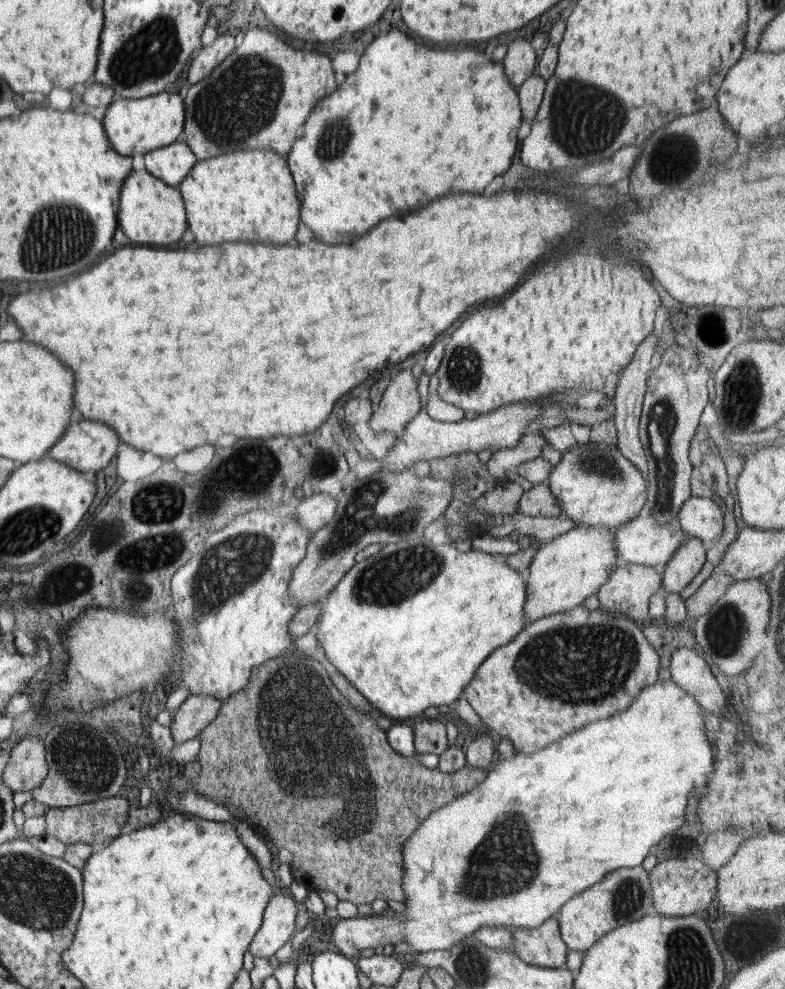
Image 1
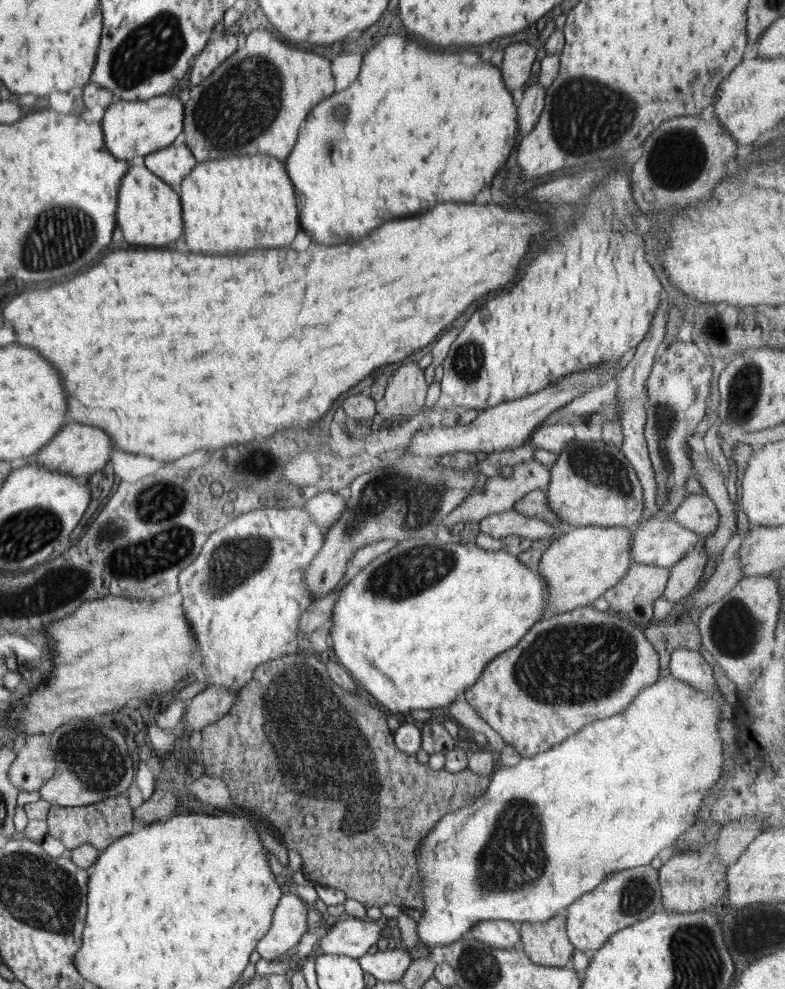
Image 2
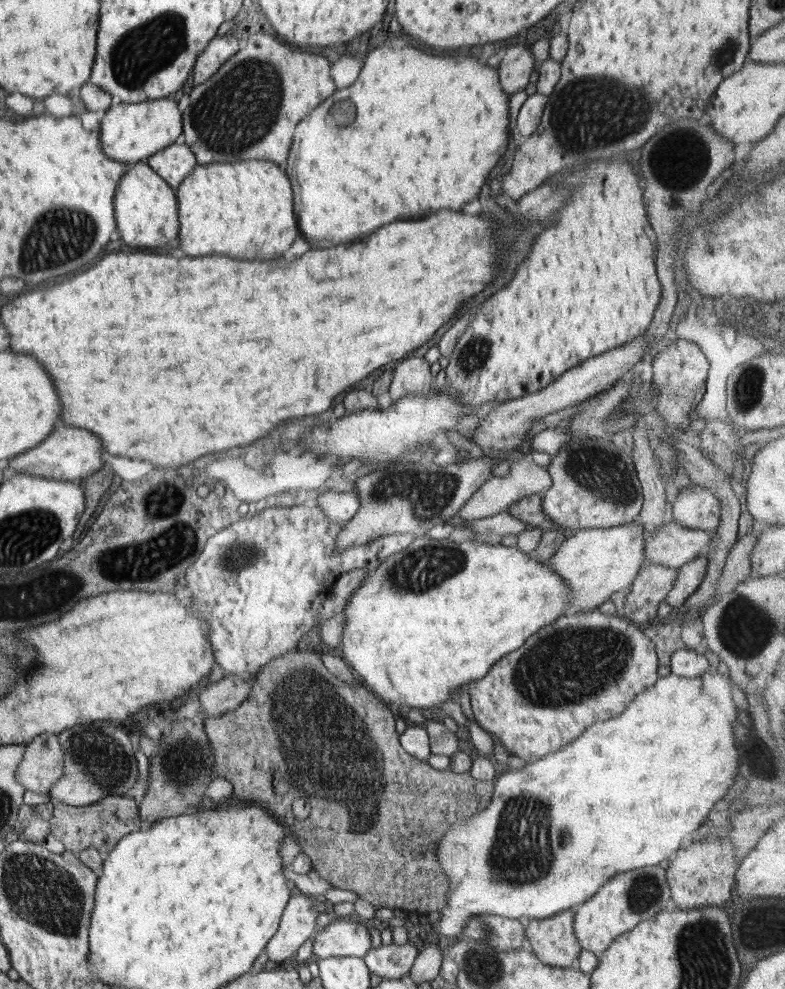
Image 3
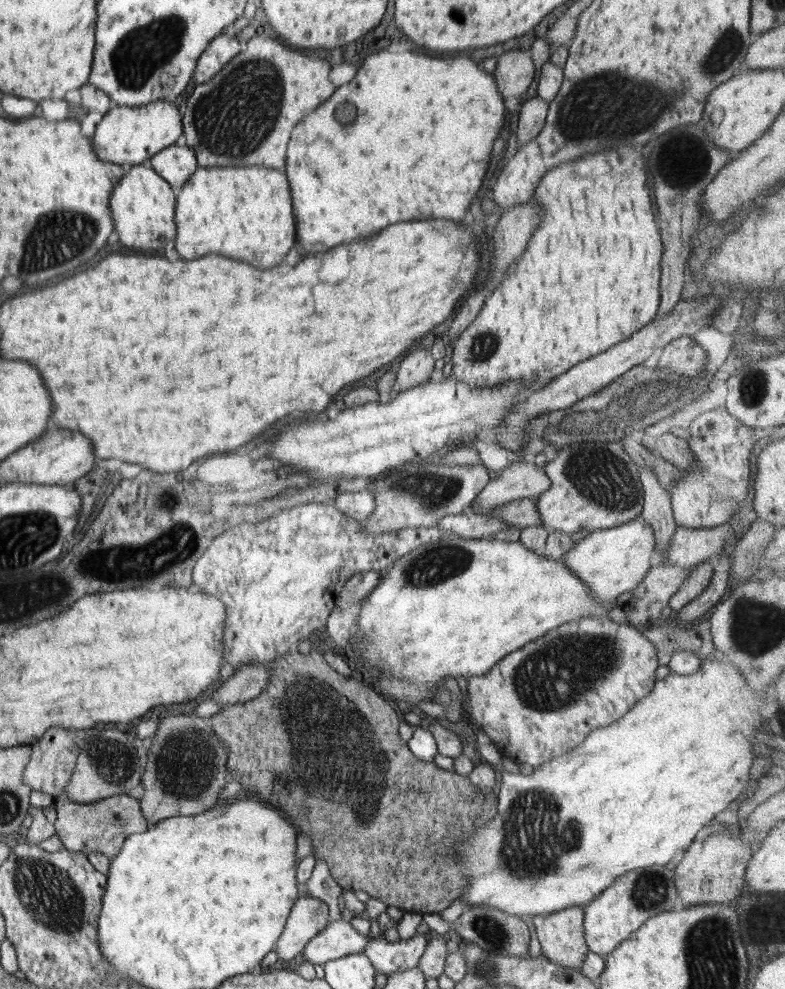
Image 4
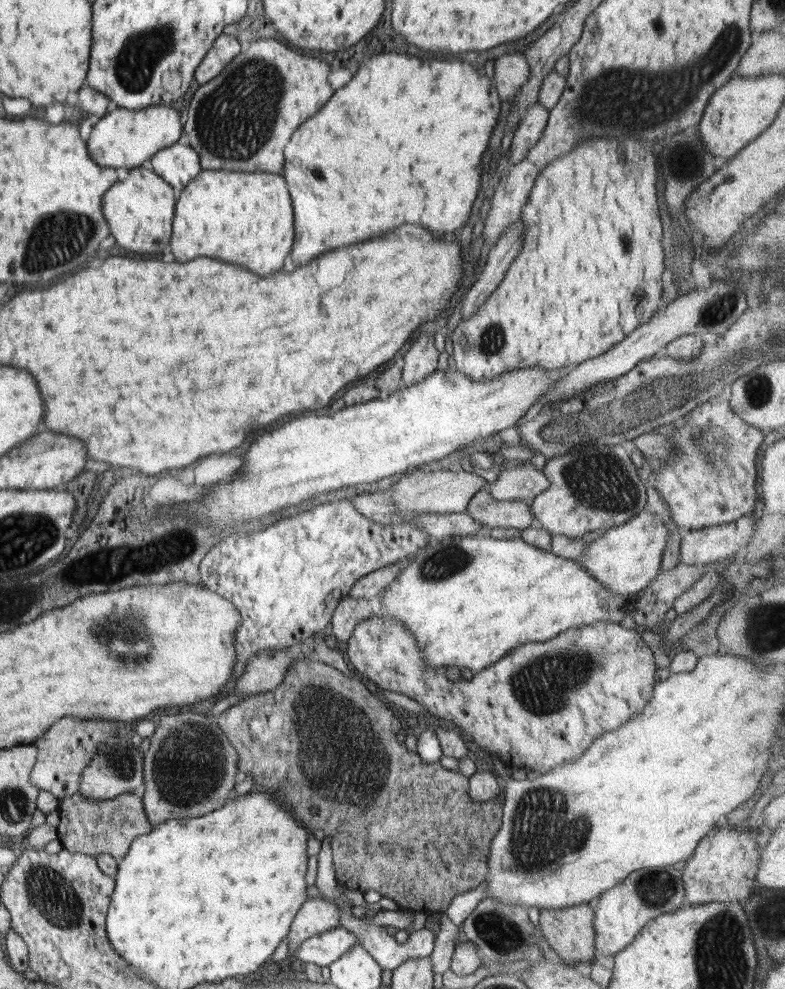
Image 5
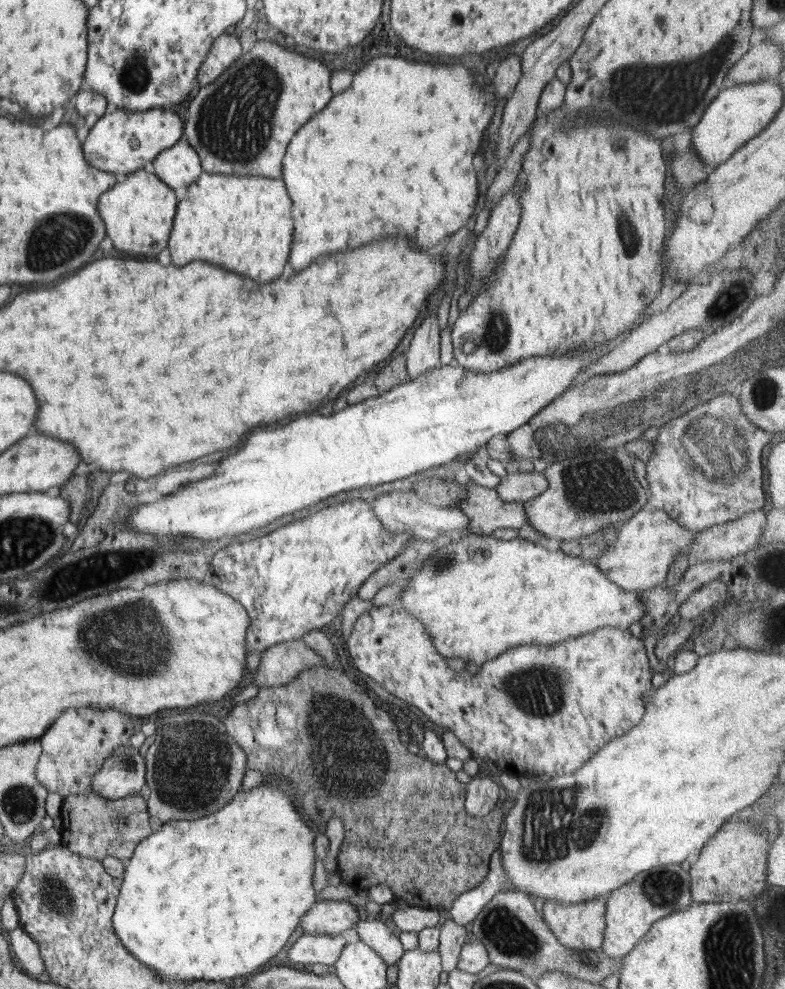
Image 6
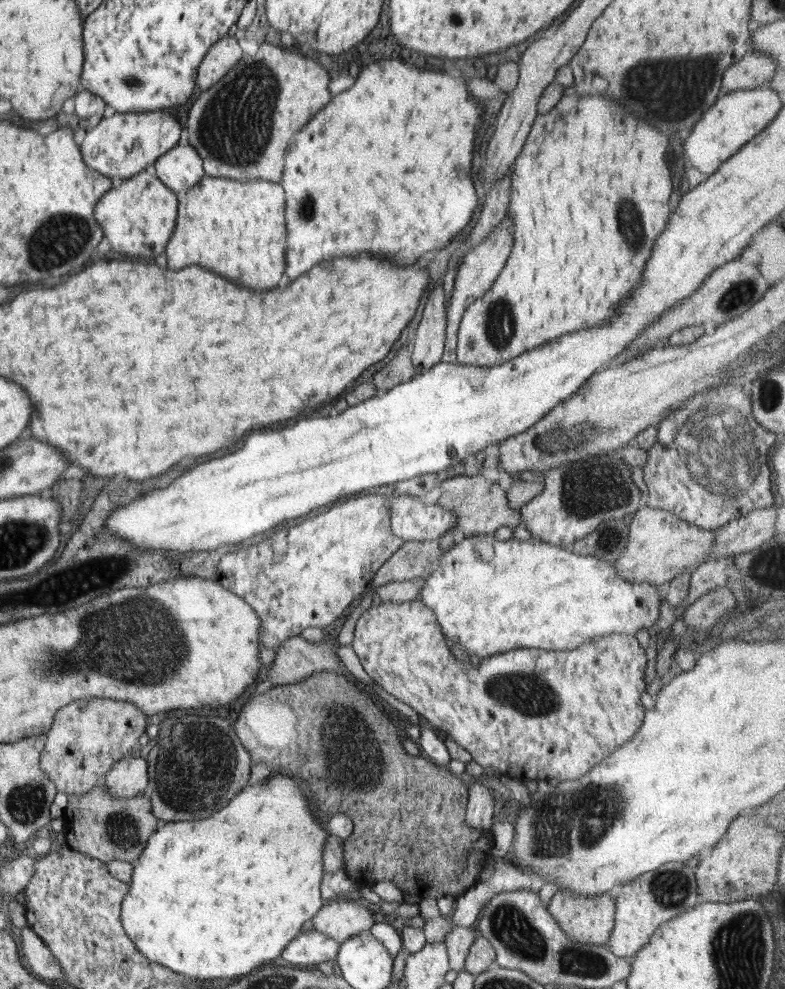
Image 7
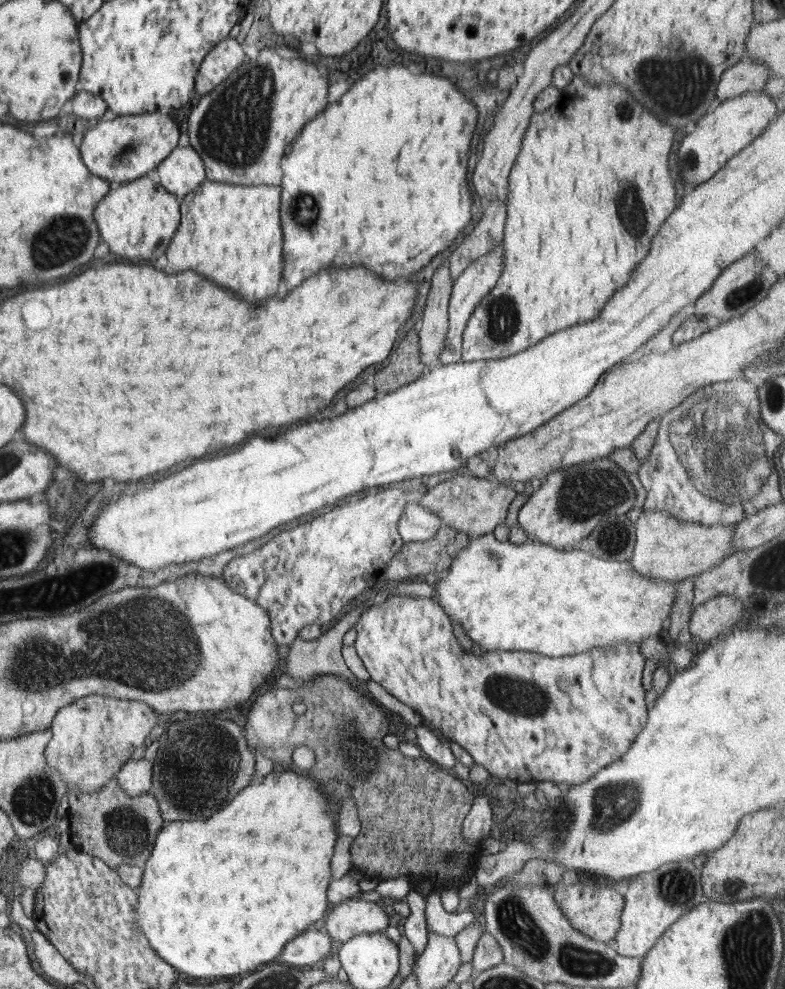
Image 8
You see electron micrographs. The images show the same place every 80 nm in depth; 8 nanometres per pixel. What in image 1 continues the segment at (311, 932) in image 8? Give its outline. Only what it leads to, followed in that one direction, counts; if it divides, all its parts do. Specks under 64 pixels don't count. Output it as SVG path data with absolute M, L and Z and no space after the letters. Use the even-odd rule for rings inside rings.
M672 679L666 680L666 682L657 681L644 688L634 700L634 704L624 709L624 712L616 713L616 716L596 720L596 722L564 736L562 740L549 744L538 752L526 754L516 751L516 755L510 759L503 759L502 762L493 765L488 770L486 780L478 786L471 787L466 795L460 795L452 803L430 812L419 823L416 832L413 832L405 845L402 846L403 867L405 868L402 888L405 892L405 902L403 903L406 905L406 911L404 913L396 912L394 917L383 913L372 914L368 917L355 916L341 919L334 926L330 942L338 947L338 950L345 957L349 958L354 958L355 954L359 954L362 950L376 949L378 946L384 947L388 944L396 945L402 942L407 943L413 952L450 951L458 944L471 940L473 932L483 926L505 926L513 930L520 927L536 928L540 926L547 918L556 916L559 908L564 906L573 896L584 892L597 882L602 882L609 872L620 868L640 866L644 862L644 858L648 856L648 852L655 848L658 842L662 842L666 836L676 832L685 823L688 803L690 803L690 798L694 796L692 792L696 790L698 784L706 782L706 774L690 778L690 776L684 776L684 774L690 774L684 770L694 768L694 762L698 764L696 754L700 754L700 752L710 754L712 752L710 740L706 740L706 728L703 723L702 707L690 694L686 694Z

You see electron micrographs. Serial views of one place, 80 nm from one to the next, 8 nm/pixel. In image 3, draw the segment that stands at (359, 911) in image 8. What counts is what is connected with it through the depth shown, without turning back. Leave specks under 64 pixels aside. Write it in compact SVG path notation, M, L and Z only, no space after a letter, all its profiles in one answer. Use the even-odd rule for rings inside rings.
M291 896L276 934L270 938L264 949L270 960L283 962L294 957L298 949L312 936L312 931L316 928L316 918L327 909L327 906L321 906L310 896Z

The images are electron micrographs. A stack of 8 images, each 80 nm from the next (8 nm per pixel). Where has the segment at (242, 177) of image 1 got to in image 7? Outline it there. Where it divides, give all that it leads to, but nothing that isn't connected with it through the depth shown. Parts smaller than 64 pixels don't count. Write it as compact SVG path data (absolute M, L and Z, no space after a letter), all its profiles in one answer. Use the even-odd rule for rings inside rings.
M204 175L200 183L180 196L175 229L167 248L168 268L180 270L198 264L210 272L226 276L228 280L248 286L250 290L270 290L282 280L286 261L286 204L285 191L279 183L264 180L239 182L233 179L216 179Z

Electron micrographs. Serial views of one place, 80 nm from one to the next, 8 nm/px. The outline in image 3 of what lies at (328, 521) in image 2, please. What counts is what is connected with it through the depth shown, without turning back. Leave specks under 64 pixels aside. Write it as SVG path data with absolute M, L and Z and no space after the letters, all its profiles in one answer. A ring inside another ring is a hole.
M329 490L319 496L315 504L325 512L329 521L346 523L356 516L361 502L356 490Z

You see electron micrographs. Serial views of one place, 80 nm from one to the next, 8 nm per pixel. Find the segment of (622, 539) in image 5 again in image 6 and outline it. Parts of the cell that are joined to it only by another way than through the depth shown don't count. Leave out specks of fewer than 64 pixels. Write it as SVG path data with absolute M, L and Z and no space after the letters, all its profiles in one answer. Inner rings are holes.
M640 509L620 525L616 542L605 548L605 552L595 559L595 563L606 577L628 592L656 588L666 581L666 574L677 559L677 554L688 555L691 552L695 533L662 509L656 509L655 512Z

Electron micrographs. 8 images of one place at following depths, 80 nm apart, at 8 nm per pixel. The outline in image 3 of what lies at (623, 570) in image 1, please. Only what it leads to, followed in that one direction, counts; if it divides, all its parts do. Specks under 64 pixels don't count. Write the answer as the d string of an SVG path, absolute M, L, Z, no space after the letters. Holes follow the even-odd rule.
M645 564L634 582L615 592L610 600L617 606L617 614L622 614L624 606L625 615L636 626L656 623L659 620L657 608L665 601L678 575L677 568Z

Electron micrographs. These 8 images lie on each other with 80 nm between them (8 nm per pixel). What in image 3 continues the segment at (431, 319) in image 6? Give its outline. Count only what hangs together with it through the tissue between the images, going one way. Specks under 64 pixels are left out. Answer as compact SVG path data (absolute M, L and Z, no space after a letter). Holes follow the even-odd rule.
M414 356L402 361L395 368L389 388L392 403L412 393L428 393L432 390L430 365L424 357Z

